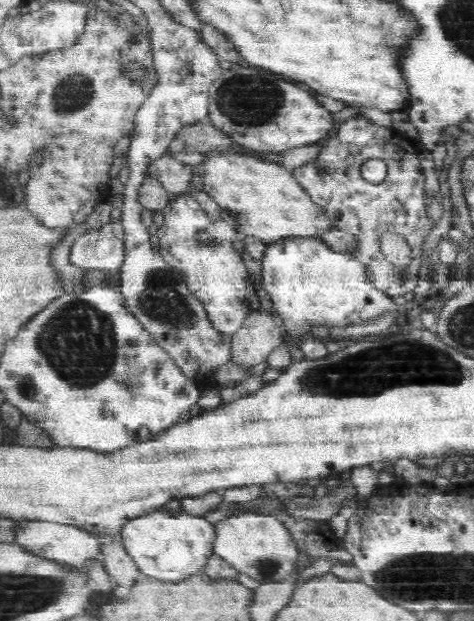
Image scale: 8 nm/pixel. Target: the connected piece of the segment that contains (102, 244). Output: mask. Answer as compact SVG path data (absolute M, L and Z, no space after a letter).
M121 222L91 228L77 238L70 249L70 261L87 269L120 269L125 257L125 230Z

